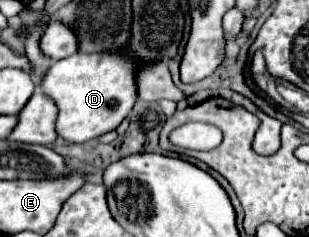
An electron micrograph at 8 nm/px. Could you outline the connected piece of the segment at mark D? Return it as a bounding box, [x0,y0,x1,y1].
[40,54,136,142]

